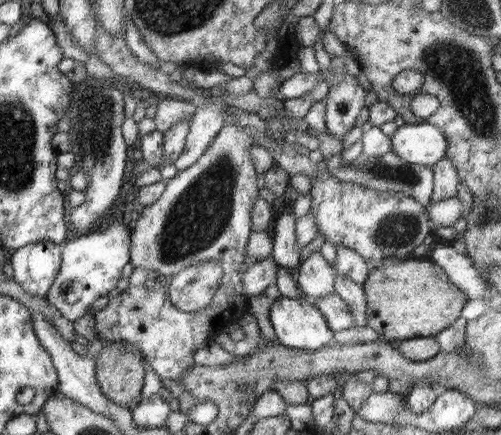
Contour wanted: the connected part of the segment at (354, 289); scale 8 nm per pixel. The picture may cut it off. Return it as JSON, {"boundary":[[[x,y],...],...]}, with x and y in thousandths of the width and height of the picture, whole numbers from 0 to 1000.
{"boundary":[[[669,637],[669,674],[675,676],[699,708],[705,752],[719,756],[735,747],[731,729],[733,683],[723,655],[707,651],[697,637]]]}

